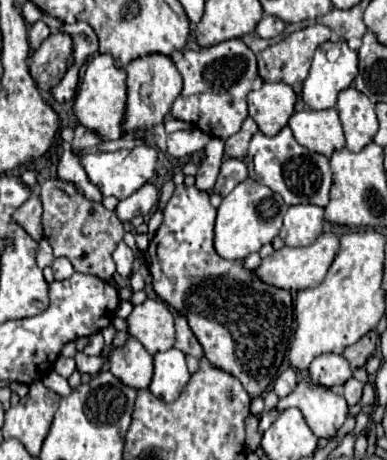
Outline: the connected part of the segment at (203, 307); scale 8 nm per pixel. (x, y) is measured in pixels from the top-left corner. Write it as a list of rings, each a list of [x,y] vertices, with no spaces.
[[[178,185],[166,205],[164,223],[150,241],[146,263],[152,275],[152,287],[156,295],[188,319],[190,329],[194,331],[196,339],[204,349],[204,357],[216,367],[222,367],[222,371],[230,371],[230,375],[240,379],[240,383],[246,387],[246,393],[254,399],[260,397],[272,383],[288,349],[292,333],[292,299],[290,291],[266,285],[258,277],[254,277],[252,271],[242,267],[242,261],[226,261],[214,251],[214,219],[216,209],[210,205],[208,193],[198,191],[194,185]]]

